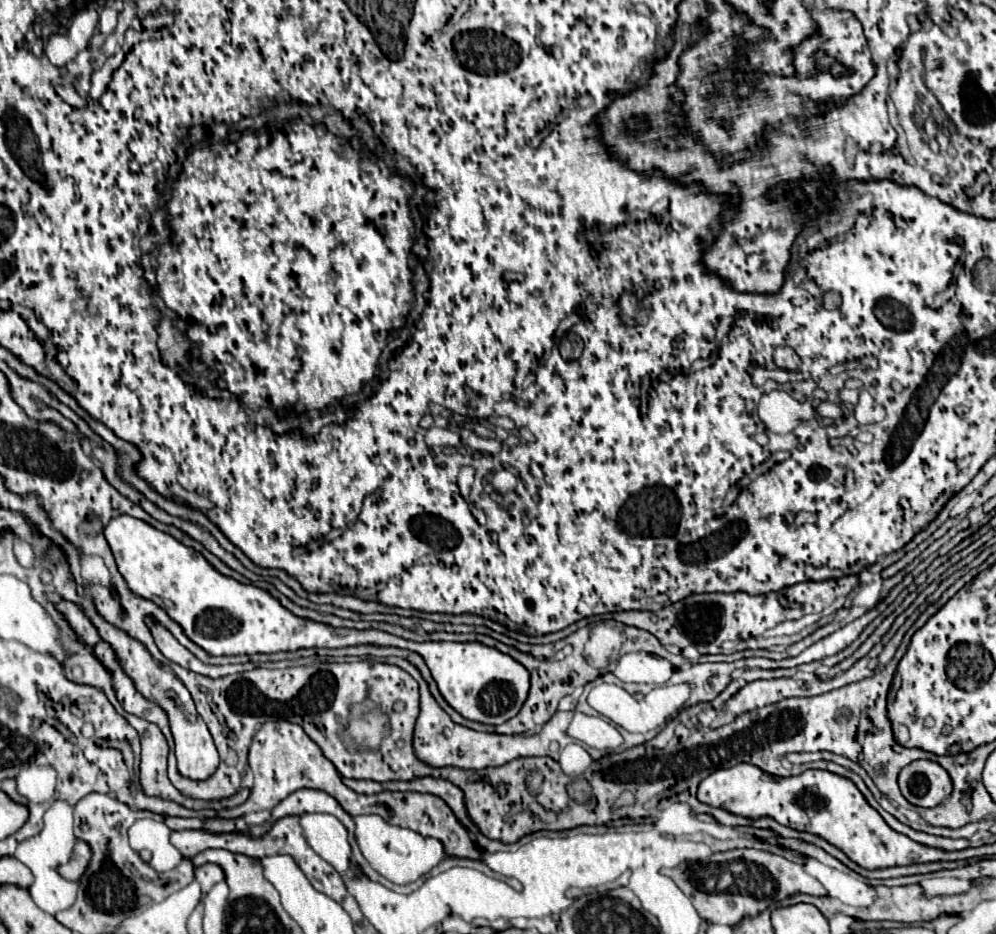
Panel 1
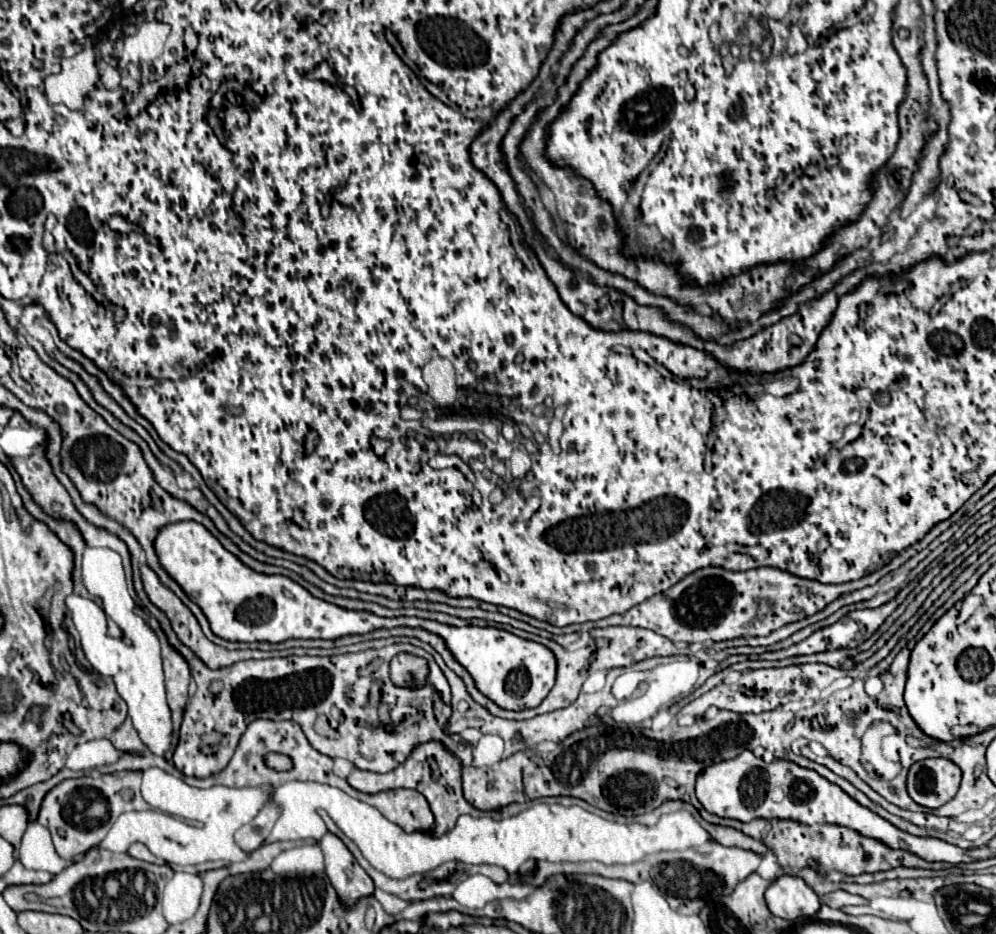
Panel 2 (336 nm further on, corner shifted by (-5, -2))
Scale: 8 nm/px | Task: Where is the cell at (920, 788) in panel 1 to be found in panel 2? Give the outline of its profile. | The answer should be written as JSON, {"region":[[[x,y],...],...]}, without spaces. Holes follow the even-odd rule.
{"region":[[[922,759],[908,771],[908,795],[928,807],[936,809],[948,803],[960,787],[962,771],[950,759]]]}

